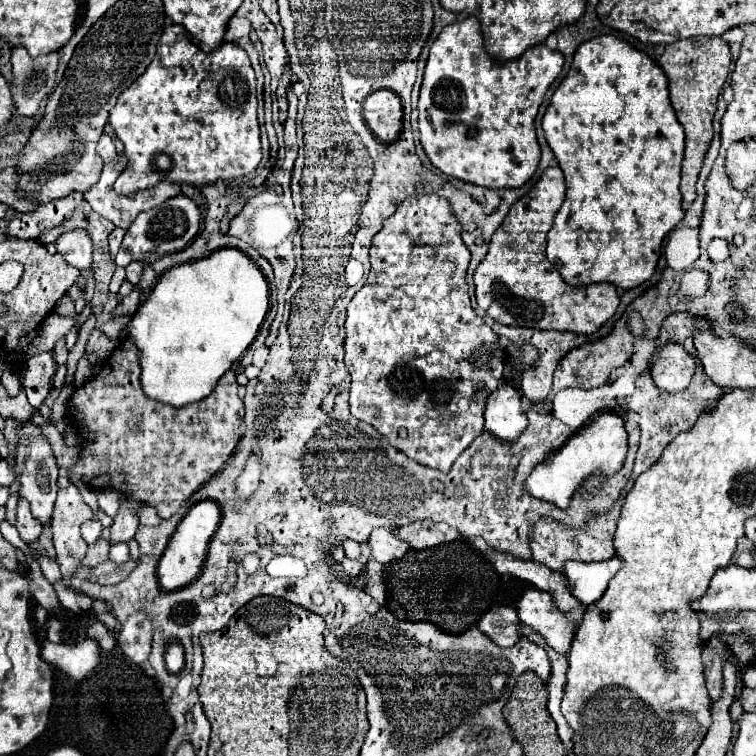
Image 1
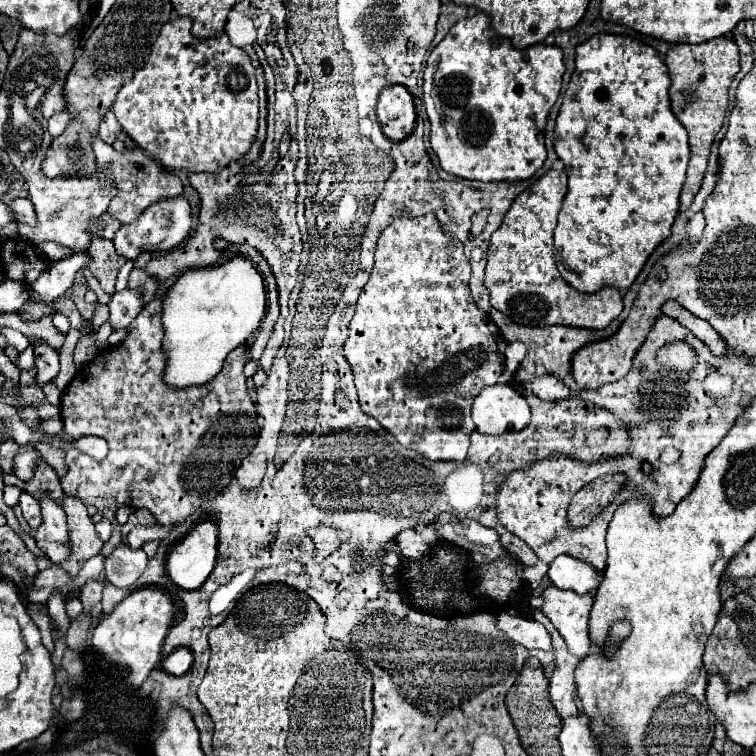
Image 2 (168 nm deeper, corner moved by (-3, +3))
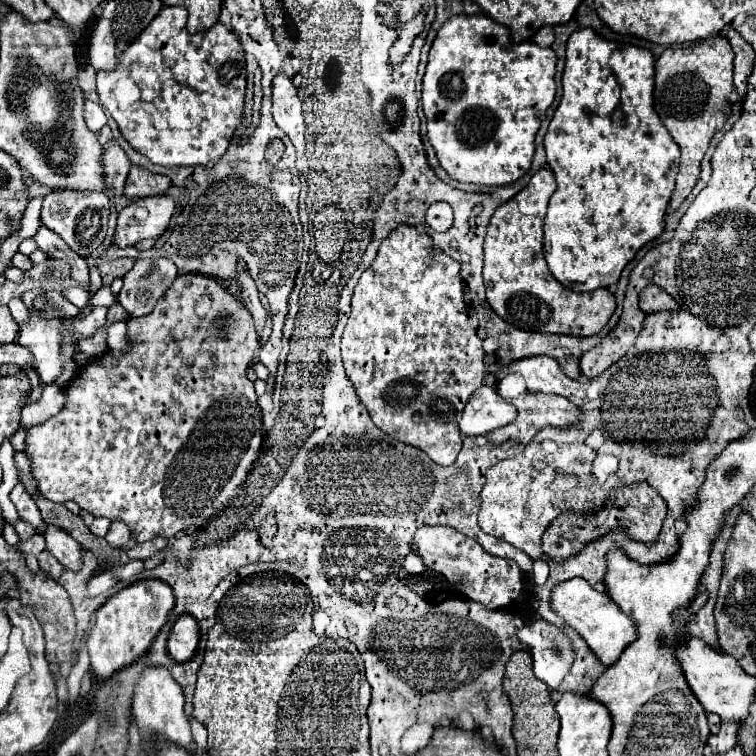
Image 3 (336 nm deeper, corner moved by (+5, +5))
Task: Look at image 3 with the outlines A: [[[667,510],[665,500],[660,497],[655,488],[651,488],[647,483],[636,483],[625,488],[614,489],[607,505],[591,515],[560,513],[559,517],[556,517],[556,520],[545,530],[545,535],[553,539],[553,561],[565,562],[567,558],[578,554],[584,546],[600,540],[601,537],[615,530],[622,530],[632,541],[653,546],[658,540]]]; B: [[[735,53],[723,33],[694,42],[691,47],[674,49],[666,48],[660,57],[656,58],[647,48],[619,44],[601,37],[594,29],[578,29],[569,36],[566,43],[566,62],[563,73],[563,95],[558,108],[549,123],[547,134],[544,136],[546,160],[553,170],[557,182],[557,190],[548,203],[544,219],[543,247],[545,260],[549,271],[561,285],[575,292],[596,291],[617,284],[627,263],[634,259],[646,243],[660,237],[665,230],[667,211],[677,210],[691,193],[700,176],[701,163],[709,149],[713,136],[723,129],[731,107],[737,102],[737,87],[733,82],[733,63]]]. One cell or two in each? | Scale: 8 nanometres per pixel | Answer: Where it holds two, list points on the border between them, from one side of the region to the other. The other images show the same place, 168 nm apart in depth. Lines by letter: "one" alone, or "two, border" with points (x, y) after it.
A: one
B: two, border (656, 58), (653, 105), (679, 150), (675, 184), (668, 202), (669, 209)

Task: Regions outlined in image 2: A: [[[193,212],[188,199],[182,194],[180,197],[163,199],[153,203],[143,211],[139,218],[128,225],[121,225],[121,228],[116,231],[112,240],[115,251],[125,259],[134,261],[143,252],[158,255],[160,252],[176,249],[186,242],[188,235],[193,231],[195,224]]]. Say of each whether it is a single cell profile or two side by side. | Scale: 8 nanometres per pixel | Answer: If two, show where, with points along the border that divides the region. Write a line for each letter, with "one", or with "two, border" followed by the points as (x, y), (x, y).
A: one

